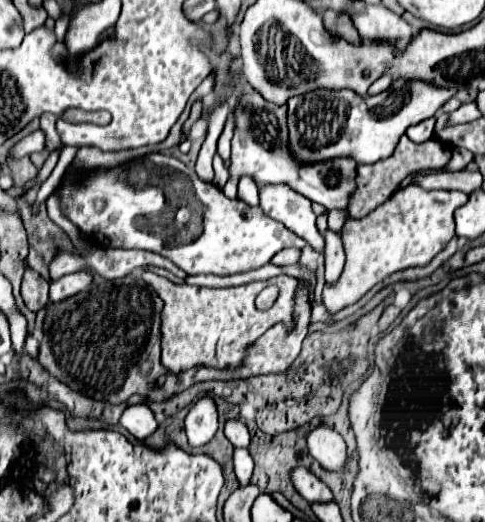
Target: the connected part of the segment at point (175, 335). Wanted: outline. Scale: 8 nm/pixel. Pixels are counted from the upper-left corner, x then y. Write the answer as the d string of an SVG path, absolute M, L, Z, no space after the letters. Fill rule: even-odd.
M147 271L141 277L157 291L157 295L163 301L161 363L167 371L173 371L175 375L191 367L215 367L215 369L241 367L241 359L245 359L245 347L249 347L249 343L255 343L269 327L277 323L285 323L289 331L293 331L295 327L295 297L299 281L287 275L229 289L175 285L169 279ZM267 285L279 287L279 299L271 309L259 311L255 307L255 299Z

